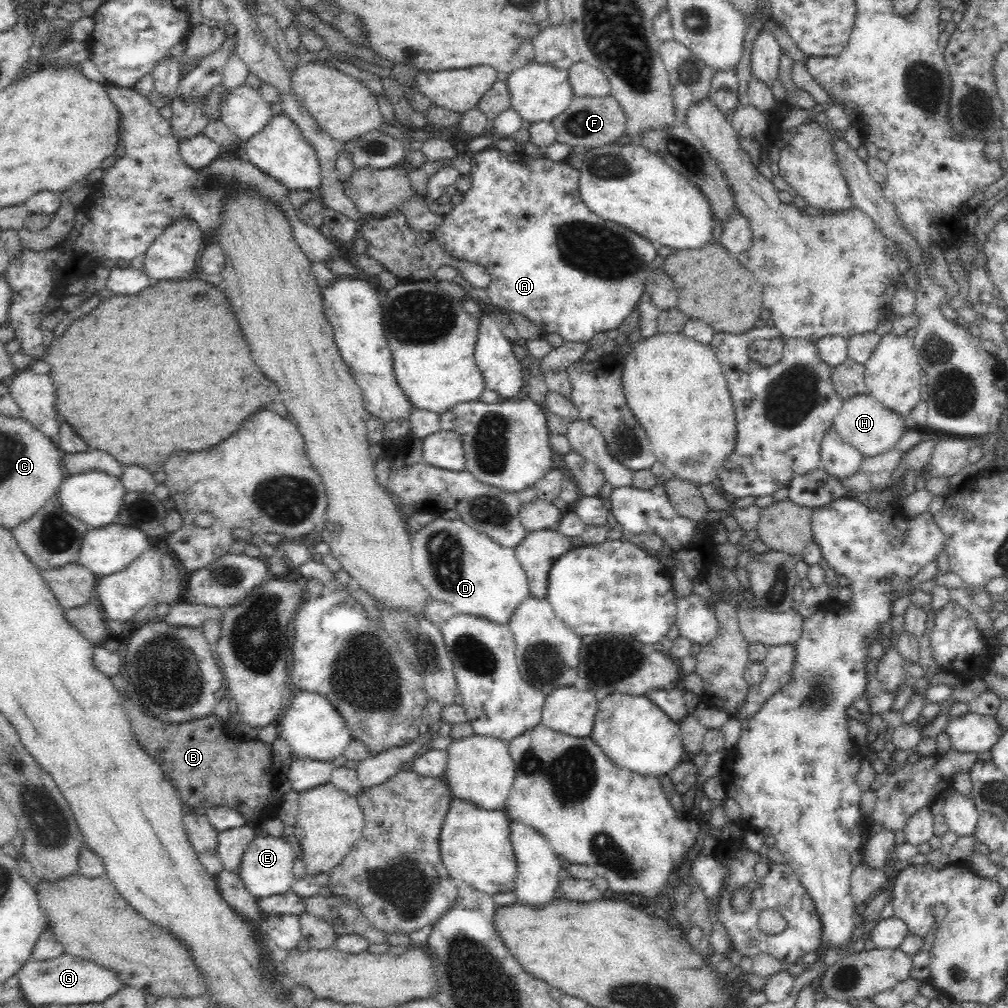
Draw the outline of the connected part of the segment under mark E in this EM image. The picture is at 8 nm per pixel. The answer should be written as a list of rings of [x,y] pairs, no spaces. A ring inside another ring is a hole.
[[[258,835],[244,851],[237,873],[253,897],[262,899],[273,894],[284,894],[292,890],[296,883],[292,866],[297,855],[297,845],[294,839]]]

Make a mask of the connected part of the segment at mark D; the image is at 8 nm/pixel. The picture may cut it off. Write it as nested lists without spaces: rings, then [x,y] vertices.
[[[450,514],[437,516],[420,531],[410,533],[410,538],[411,563],[418,582],[431,598],[449,603],[456,614],[476,615],[507,624],[516,608],[531,594],[528,577],[515,557],[514,549],[498,545],[492,538],[472,529],[458,517]]]

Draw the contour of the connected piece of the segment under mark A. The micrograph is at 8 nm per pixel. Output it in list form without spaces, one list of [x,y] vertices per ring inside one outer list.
[[[492,146],[485,147],[477,153],[473,153],[470,157],[470,189],[461,194],[461,202],[453,206],[450,212],[443,215],[443,224],[432,232],[436,242],[446,254],[453,256],[453,258],[459,261],[465,260],[484,266],[490,273],[491,283],[487,288],[479,290],[470,285],[458,270],[445,265],[440,266],[440,269],[433,274],[436,280],[446,280],[460,285],[467,292],[468,296],[472,296],[475,300],[482,300],[492,304],[492,306],[519,312],[526,319],[536,324],[536,326],[540,326],[544,335],[560,334],[568,342],[587,342],[596,332],[606,332],[606,330],[618,328],[621,322],[624,322],[624,319],[630,316],[632,311],[636,309],[639,298],[645,291],[645,282],[651,270],[651,263],[657,258],[656,248],[646,238],[642,238],[640,234],[636,234],[636,232],[632,232],[632,230],[628,230],[624,226],[618,226],[614,222],[606,222],[600,216],[592,213],[578,198],[577,191],[580,173],[576,168],[572,168],[567,160],[552,161],[546,156],[540,158],[530,156],[528,158],[528,155],[526,158],[522,158],[518,153],[507,153]]]

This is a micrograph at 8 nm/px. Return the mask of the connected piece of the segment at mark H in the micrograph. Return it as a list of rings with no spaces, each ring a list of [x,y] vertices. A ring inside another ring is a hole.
[[[857,394],[843,401],[840,412],[833,420],[834,430],[864,458],[888,452],[896,446],[903,434],[910,428],[904,425],[904,415],[886,408],[870,394]]]

